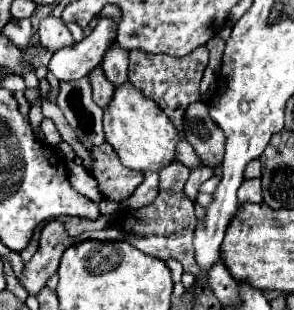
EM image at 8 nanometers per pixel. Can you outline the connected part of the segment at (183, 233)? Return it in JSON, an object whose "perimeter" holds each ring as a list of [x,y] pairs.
{"perimeter":[[[174,161],[172,165],[166,165],[160,169],[160,189],[156,195],[156,201],[152,205],[140,207],[136,211],[136,219],[132,213],[120,215],[120,221],[114,219],[110,227],[98,231],[98,239],[128,239],[130,245],[140,249],[146,255],[158,257],[158,259],[176,259],[182,263],[186,273],[200,273],[200,265],[196,265],[196,255],[192,253],[192,233],[196,229],[196,217],[194,217],[194,201],[186,197],[184,183],[188,179],[190,169],[182,163]]]}

